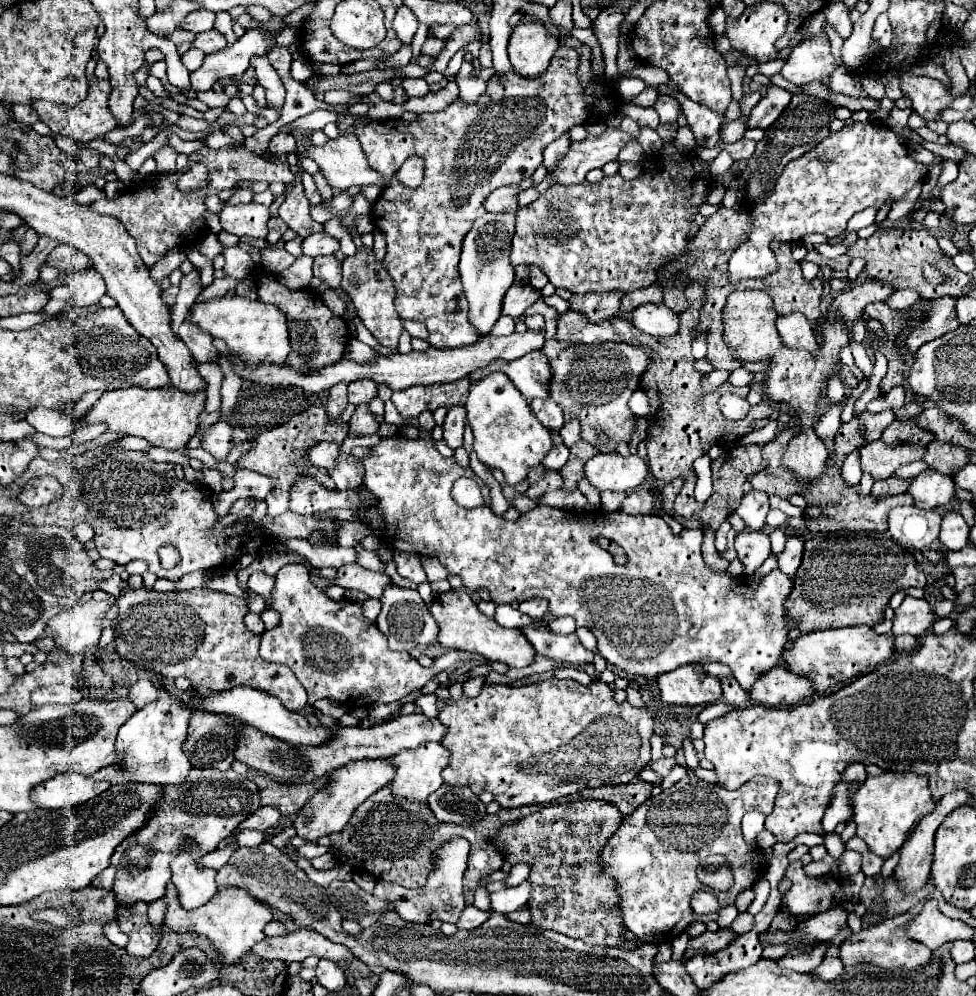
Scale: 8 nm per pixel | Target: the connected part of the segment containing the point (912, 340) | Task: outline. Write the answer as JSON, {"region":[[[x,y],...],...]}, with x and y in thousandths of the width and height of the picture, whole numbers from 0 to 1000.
{"region":[[[966,297],[962,301],[956,301],[948,311],[950,319],[946,321],[946,325],[938,325],[931,339],[927,341],[925,355],[929,355],[929,353],[938,355],[946,345],[978,331],[983,327],[978,303],[981,303],[981,299],[976,299],[976,297]]]}

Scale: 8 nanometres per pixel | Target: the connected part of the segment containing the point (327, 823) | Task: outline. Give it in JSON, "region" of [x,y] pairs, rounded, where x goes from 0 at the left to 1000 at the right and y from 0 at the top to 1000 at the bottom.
{"region":[[[399,761],[364,763],[364,765],[358,765],[356,769],[349,769],[349,771],[341,773],[335,787],[331,789],[331,793],[325,793],[319,799],[319,803],[315,805],[315,809],[304,817],[304,821],[300,825],[300,829],[304,833],[304,839],[308,839],[313,843],[325,843],[329,839],[351,833],[356,823],[360,821],[362,813],[370,805],[374,805],[382,795],[397,789],[401,785],[403,777],[405,777],[405,769]]]}

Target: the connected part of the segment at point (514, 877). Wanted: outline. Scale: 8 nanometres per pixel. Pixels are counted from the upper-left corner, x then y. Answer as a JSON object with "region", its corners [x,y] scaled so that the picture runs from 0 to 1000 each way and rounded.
{"region":[[[528,867],[526,871],[524,871],[524,876],[519,878],[519,882],[515,884],[515,888],[517,890],[532,890],[536,884],[540,884],[540,880],[542,880],[542,867]]]}

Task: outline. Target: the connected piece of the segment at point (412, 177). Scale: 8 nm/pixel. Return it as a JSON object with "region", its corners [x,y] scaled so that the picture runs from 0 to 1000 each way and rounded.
{"region":[[[421,157],[413,163],[413,167],[407,173],[407,179],[415,187],[429,187],[434,178],[434,161],[429,157]]]}

